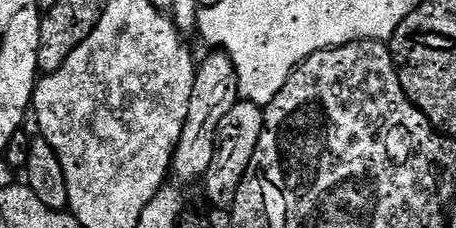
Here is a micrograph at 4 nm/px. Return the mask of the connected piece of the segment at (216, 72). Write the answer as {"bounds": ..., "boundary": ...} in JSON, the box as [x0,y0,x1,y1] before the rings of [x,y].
{"bounds":[170,49,240,183],"boundary":[[[216,49],[208,55],[204,60],[199,60],[196,68],[196,80],[194,81],[194,89],[190,97],[190,109],[188,110],[188,119],[184,123],[184,132],[176,146],[176,152],[172,154],[172,165],[170,168],[173,176],[177,175],[181,179],[179,182],[192,183],[203,180],[210,169],[210,161],[216,152],[216,130],[222,121],[222,117],[226,117],[226,113],[230,113],[230,109],[234,109],[234,105],[240,99],[240,86],[238,85],[238,73],[236,72],[234,61],[230,56],[225,55],[223,51]]]}

